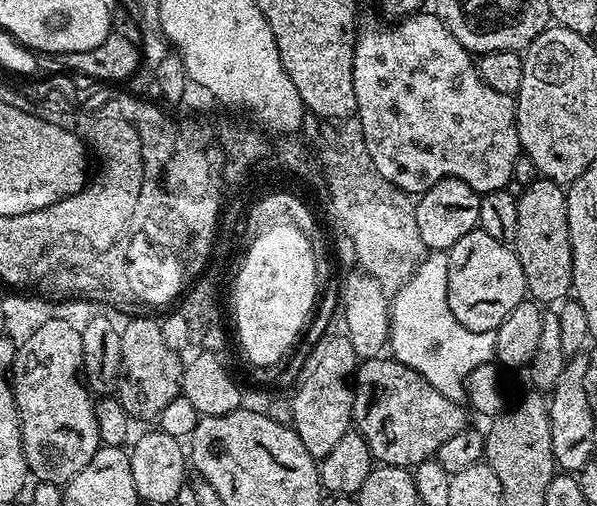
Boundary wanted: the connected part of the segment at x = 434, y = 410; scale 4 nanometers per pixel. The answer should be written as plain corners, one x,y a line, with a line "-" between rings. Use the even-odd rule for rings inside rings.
380,355
373,359
362,359
358,363
353,390
353,424
367,442
377,464
412,469
419,462
434,459
440,447
449,438
453,438
467,427
466,409
461,407
458,401
439,394
439,390
435,390
435,386
431,386
427,378
403,366
398,360

